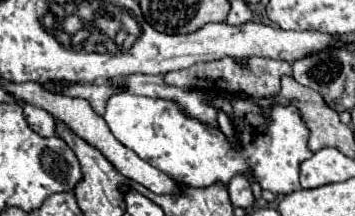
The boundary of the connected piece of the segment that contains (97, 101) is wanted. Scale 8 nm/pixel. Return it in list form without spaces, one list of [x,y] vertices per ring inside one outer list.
[[[73,84],[73,86],[67,86],[67,88],[63,88],[63,94],[67,94],[67,96],[79,96],[79,98],[85,98],[85,100],[89,100],[89,104],[91,104],[91,108],[97,112],[97,114],[105,114],[105,104],[107,104],[107,100],[111,98],[111,94],[115,94],[115,92],[121,92],[121,90],[117,90],[117,88],[111,88],[109,84]]]

